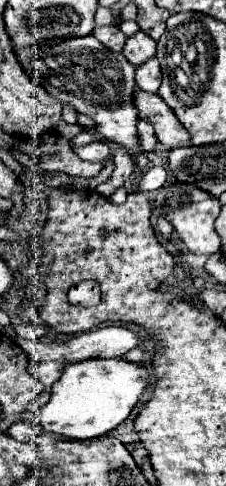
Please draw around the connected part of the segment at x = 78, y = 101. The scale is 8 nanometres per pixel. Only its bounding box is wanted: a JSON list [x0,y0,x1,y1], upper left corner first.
[16,35,148,165]

